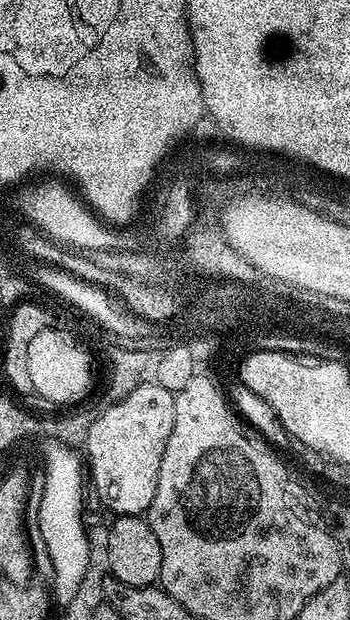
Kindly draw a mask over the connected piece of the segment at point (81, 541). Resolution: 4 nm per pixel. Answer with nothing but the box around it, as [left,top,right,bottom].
[37,442,91,603]

